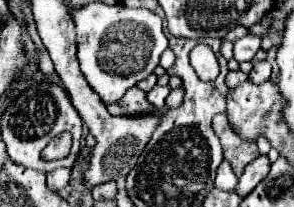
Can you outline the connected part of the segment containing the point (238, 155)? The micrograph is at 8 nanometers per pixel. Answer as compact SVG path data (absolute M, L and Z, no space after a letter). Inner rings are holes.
M218 113L212 121L212 129L218 135L222 149L224 149L224 159L232 163L234 173L240 177L242 171L246 169L248 163L252 163L258 157L258 149L256 149L256 141L252 139L244 139L242 135L238 135L234 129L230 129L230 121L228 121L228 113Z

